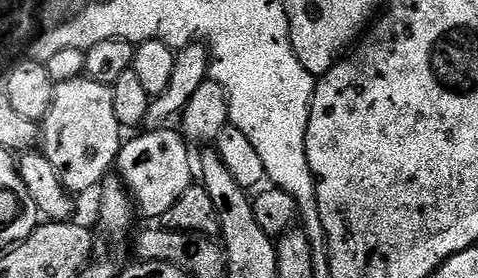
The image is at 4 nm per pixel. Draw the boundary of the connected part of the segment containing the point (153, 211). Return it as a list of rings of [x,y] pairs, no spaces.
[[[145,129],[133,140],[122,142],[116,170],[133,197],[136,210],[149,219],[160,220],[195,183],[195,159],[189,156],[190,144],[177,129]]]

